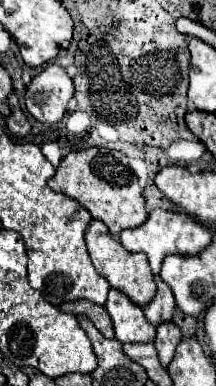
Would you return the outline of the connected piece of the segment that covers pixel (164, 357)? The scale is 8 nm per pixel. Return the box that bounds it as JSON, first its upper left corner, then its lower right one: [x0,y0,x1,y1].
[155,323,181,367]

